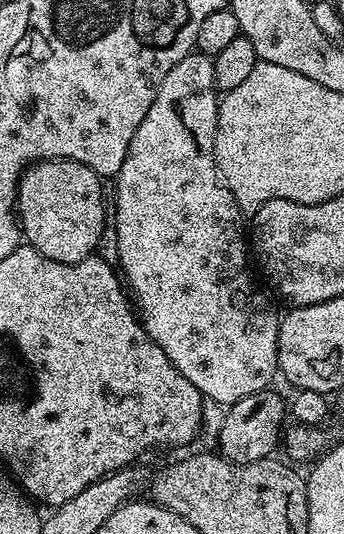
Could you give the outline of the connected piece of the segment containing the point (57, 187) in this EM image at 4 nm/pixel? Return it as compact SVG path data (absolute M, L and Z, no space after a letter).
M41 160L40 163L27 168L23 176L20 178L20 189L16 191L16 211L20 222L20 230L23 239L34 249L41 252L46 258L50 258L54 262L66 262L73 264L74 262L82 262L88 256L95 253L98 242L102 238L102 230L106 227L104 220L104 188L101 176L94 170L90 170L90 166L86 166L82 162L74 162L73 160Z

